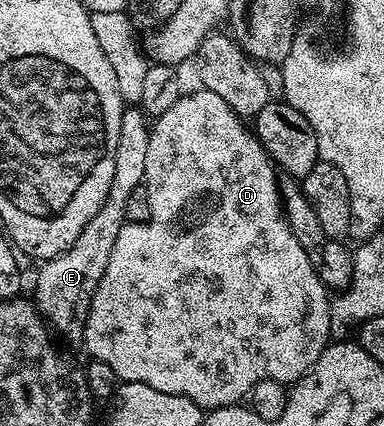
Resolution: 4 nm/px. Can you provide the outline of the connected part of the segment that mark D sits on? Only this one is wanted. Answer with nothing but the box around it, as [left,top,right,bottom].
[81,90,333,410]

